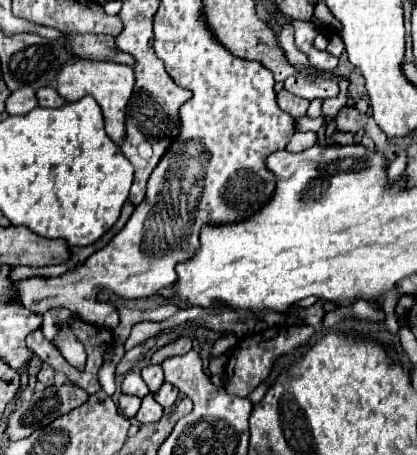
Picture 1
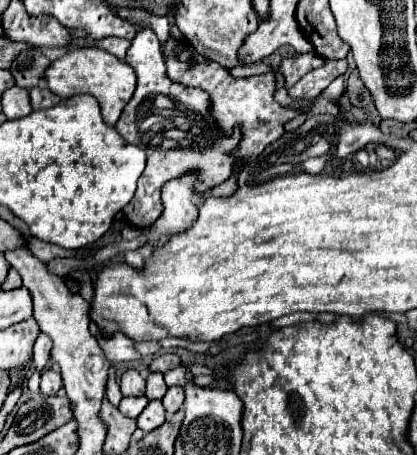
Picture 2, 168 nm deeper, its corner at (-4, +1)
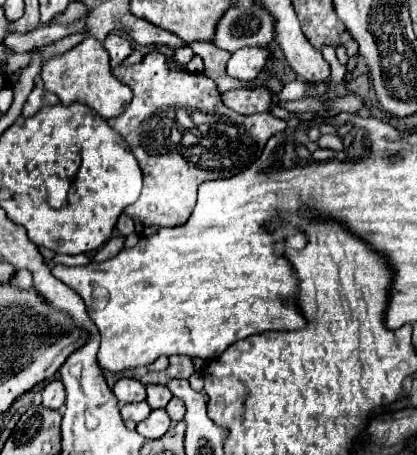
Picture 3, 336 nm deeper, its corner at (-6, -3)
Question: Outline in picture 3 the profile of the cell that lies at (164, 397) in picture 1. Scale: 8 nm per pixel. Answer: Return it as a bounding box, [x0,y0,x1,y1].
[166,397,186,421]

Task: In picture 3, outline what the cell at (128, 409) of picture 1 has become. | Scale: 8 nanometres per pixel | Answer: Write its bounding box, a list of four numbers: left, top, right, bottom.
[122,401,152,423]

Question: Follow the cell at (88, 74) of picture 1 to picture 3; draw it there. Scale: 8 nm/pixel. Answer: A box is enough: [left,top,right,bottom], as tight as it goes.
[40,37,132,119]

